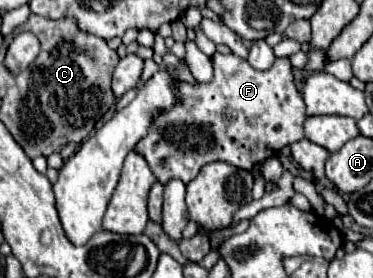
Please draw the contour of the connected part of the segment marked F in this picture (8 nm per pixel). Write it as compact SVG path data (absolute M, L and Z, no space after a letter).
M215 53L213 55L213 69L215 69L215 75L213 75L211 83L205 83L205 85L181 83L179 85L179 97L181 97L179 107L159 115L153 121L155 123L153 139L151 139L151 129L149 129L149 135L143 137L135 147L135 151L139 151L147 159L153 175L161 183L167 183L167 179L173 179L173 177L183 179L187 183L189 179L195 177L195 171L187 169L181 163L183 153L193 153L197 159L197 167L203 167L211 161L227 161L235 167L243 167L243 169L251 171L255 177L261 177L253 169L257 163L265 161L271 155L277 155L285 145L293 145L295 141L301 141L305 137L303 135L303 121L307 117L305 103L303 103L303 97L293 83L289 59L285 59L285 57L275 59L271 69L257 71L245 59L241 59L233 53L231 55Z

